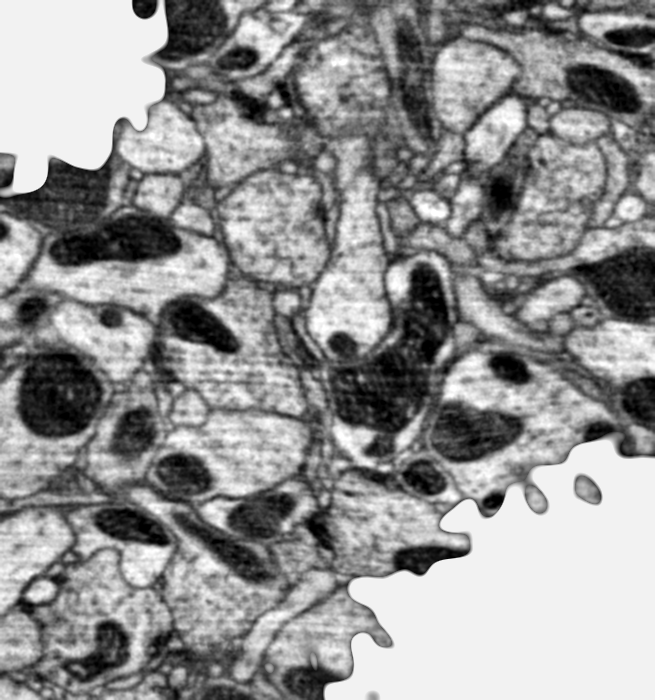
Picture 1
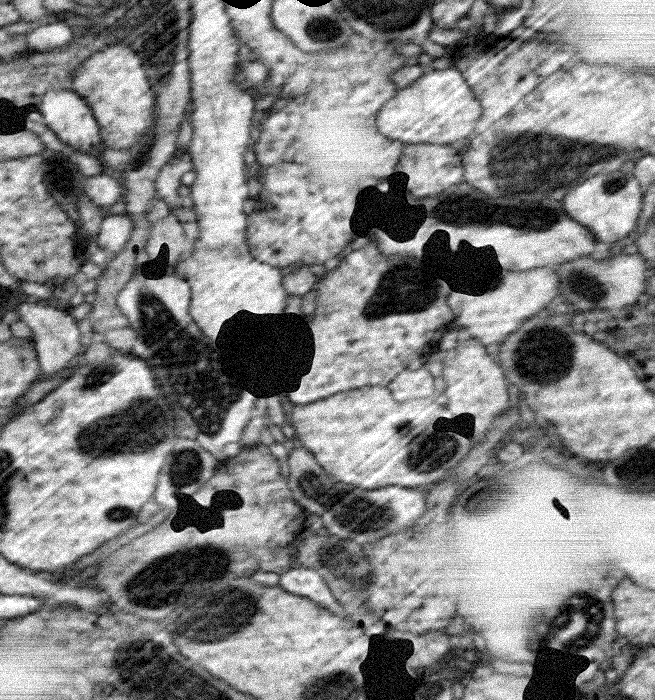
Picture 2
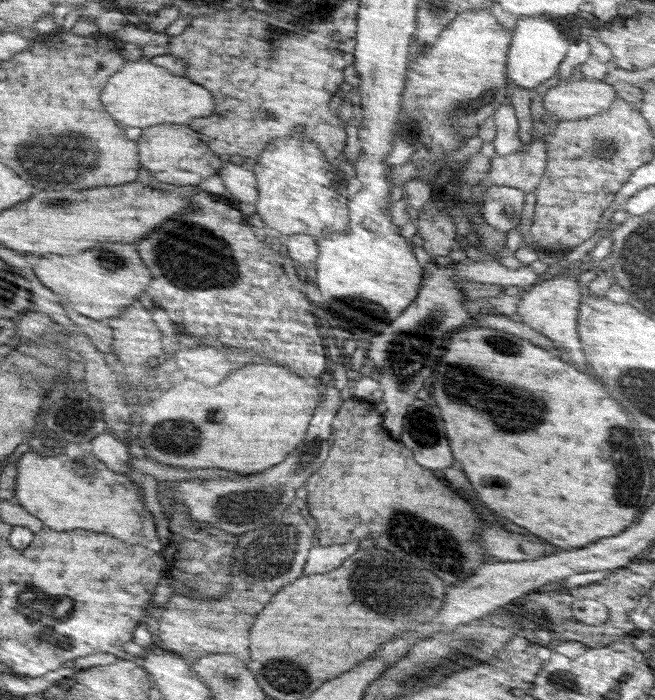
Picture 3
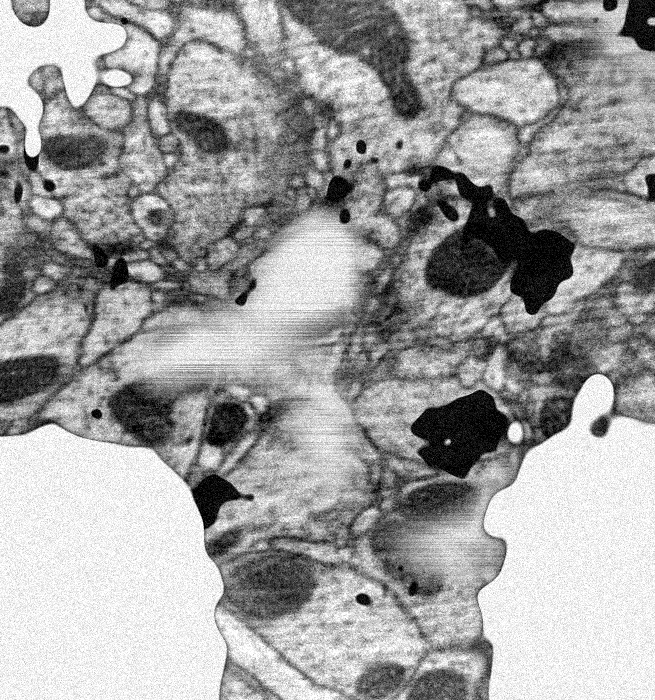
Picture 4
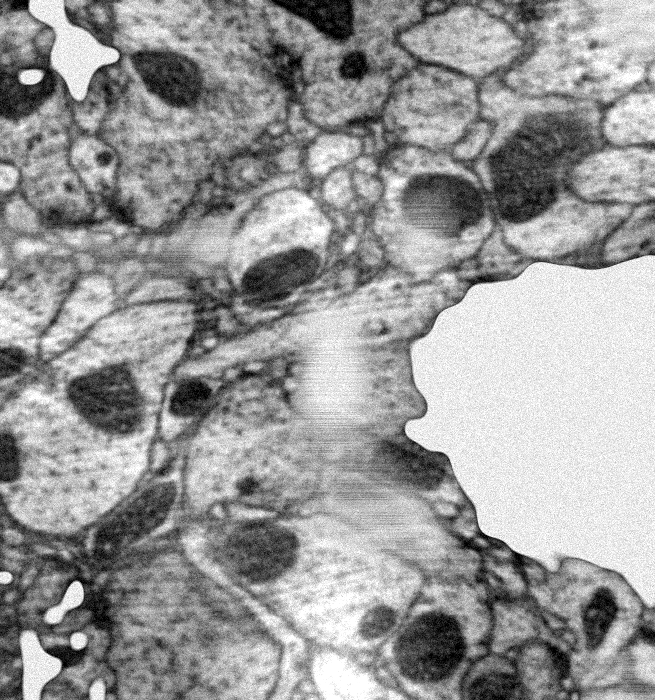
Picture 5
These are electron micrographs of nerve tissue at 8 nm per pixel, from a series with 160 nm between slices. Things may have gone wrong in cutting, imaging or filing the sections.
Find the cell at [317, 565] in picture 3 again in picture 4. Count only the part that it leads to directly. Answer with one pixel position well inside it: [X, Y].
[323, 553]

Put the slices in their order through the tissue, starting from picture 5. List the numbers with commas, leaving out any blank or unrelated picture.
5, 4, 3, 2, 1

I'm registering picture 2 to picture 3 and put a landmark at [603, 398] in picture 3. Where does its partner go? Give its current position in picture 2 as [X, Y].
[19, 428]

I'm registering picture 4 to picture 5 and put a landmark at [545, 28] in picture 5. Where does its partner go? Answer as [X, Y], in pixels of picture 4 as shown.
[598, 83]

